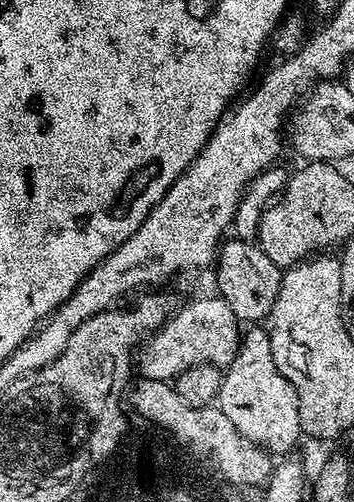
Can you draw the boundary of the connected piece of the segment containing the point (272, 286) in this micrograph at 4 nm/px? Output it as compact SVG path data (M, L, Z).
M226 240L215 257L216 292L227 303L227 307L235 311L238 322L264 322L273 312L275 299L279 299L282 266L271 263L271 259L267 259L267 255L263 255L263 251L253 241L232 240Z

